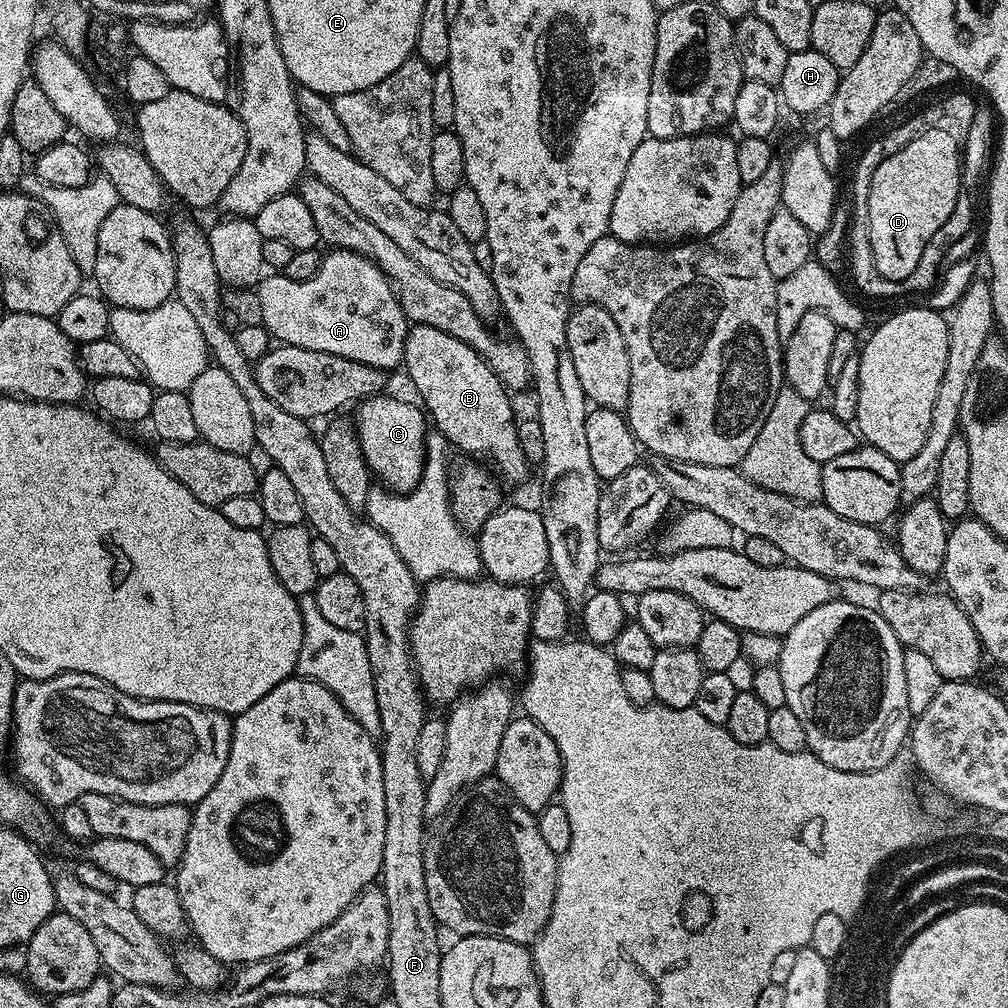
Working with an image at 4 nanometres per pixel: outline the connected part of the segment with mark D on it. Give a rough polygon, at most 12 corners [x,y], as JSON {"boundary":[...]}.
{"boundary":[[922,132],[869,190],[882,278],[911,274],[962,191],[961,145]]}

